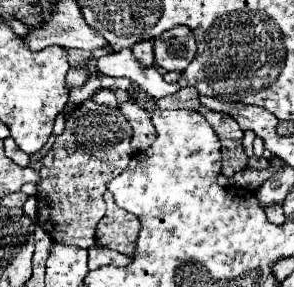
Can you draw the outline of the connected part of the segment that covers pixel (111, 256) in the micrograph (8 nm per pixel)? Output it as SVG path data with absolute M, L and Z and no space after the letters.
M98 243L88 249L88 255L90 255L90 257L88 257L88 267L90 267L90 269L100 269L100 267L104 267L104 265L124 267L124 265L130 263L130 257L128 257L128 255L116 253L116 251L112 251L112 249L104 249L104 247L100 247Z

